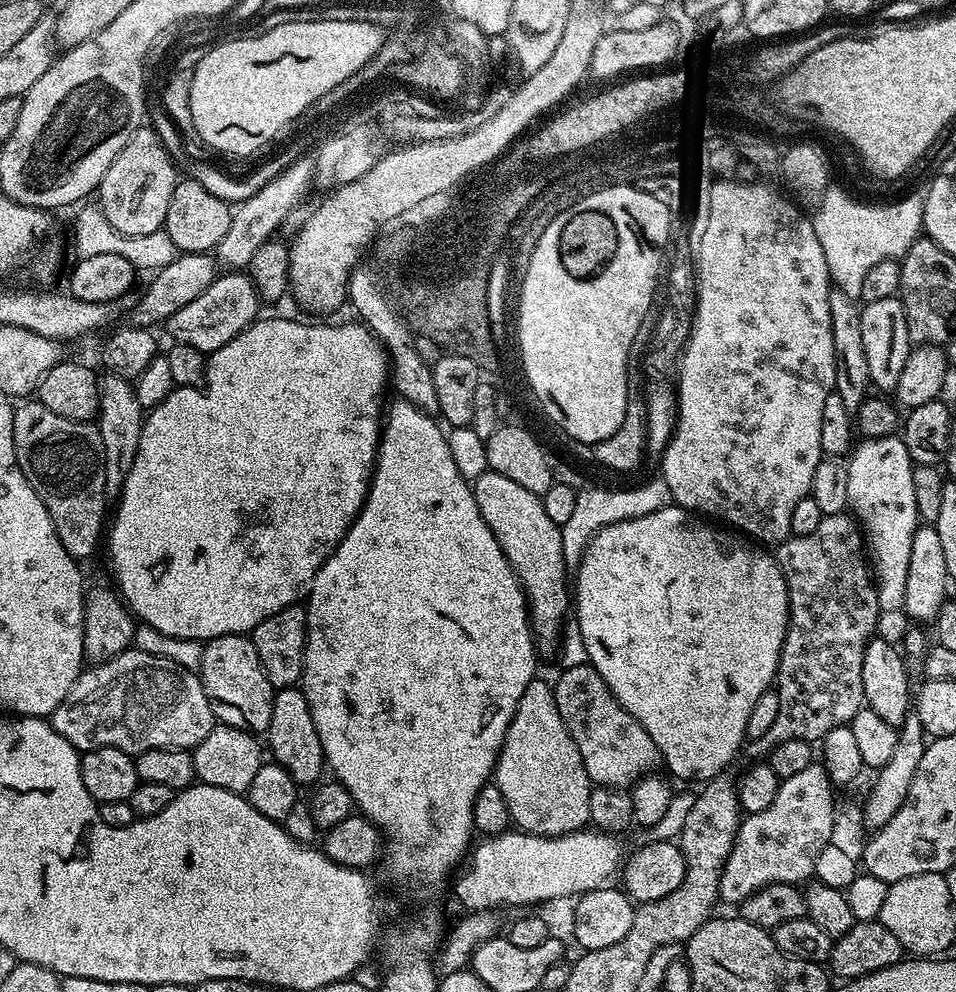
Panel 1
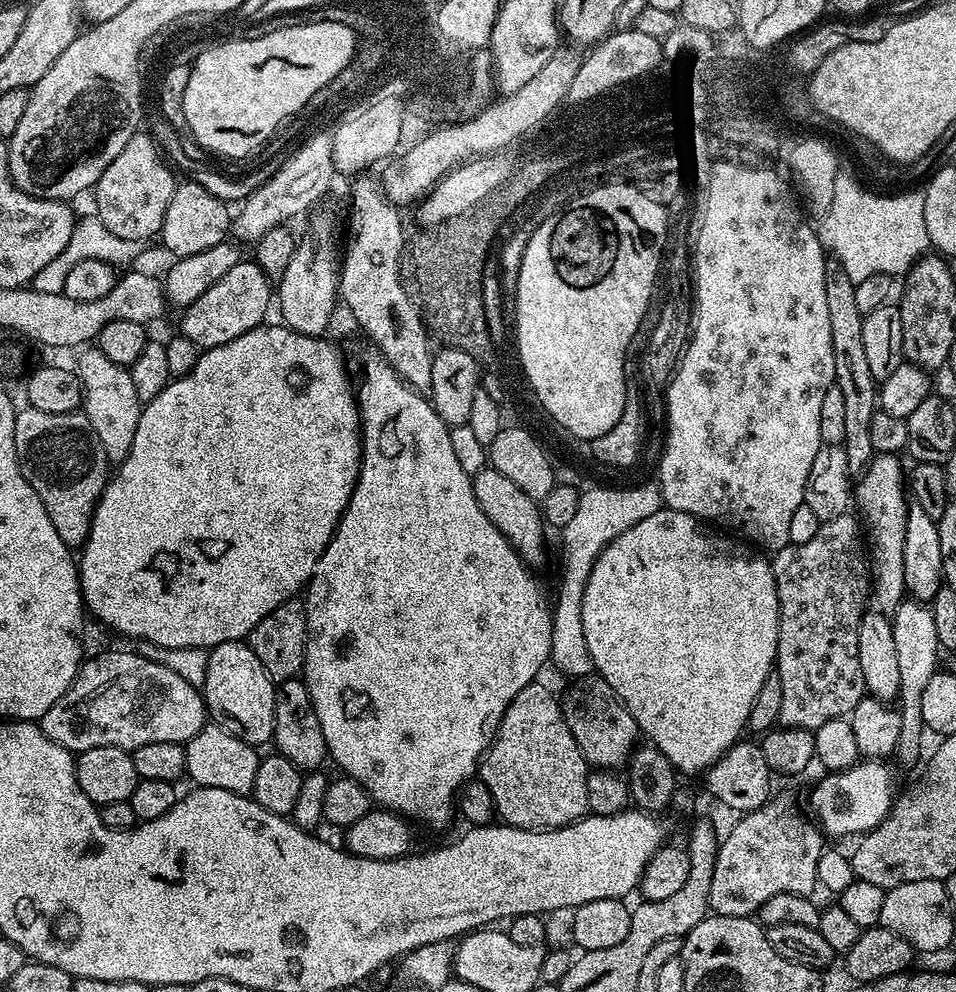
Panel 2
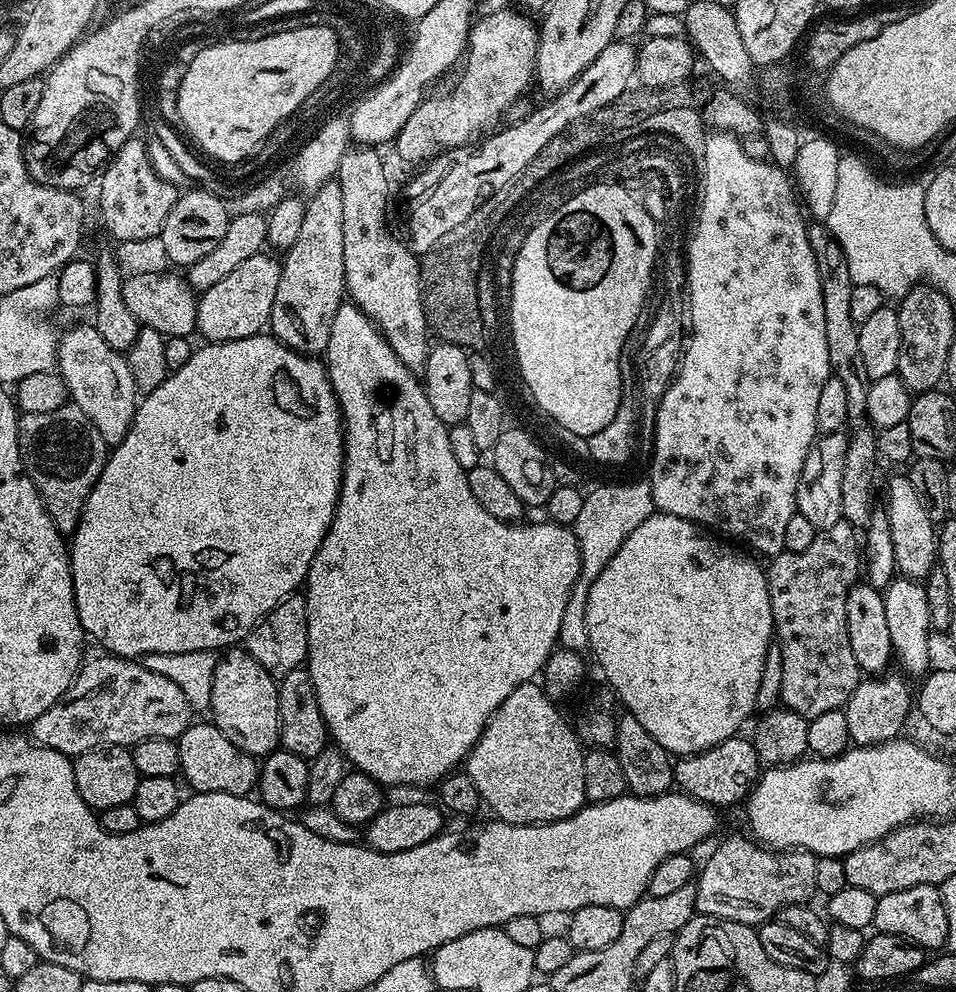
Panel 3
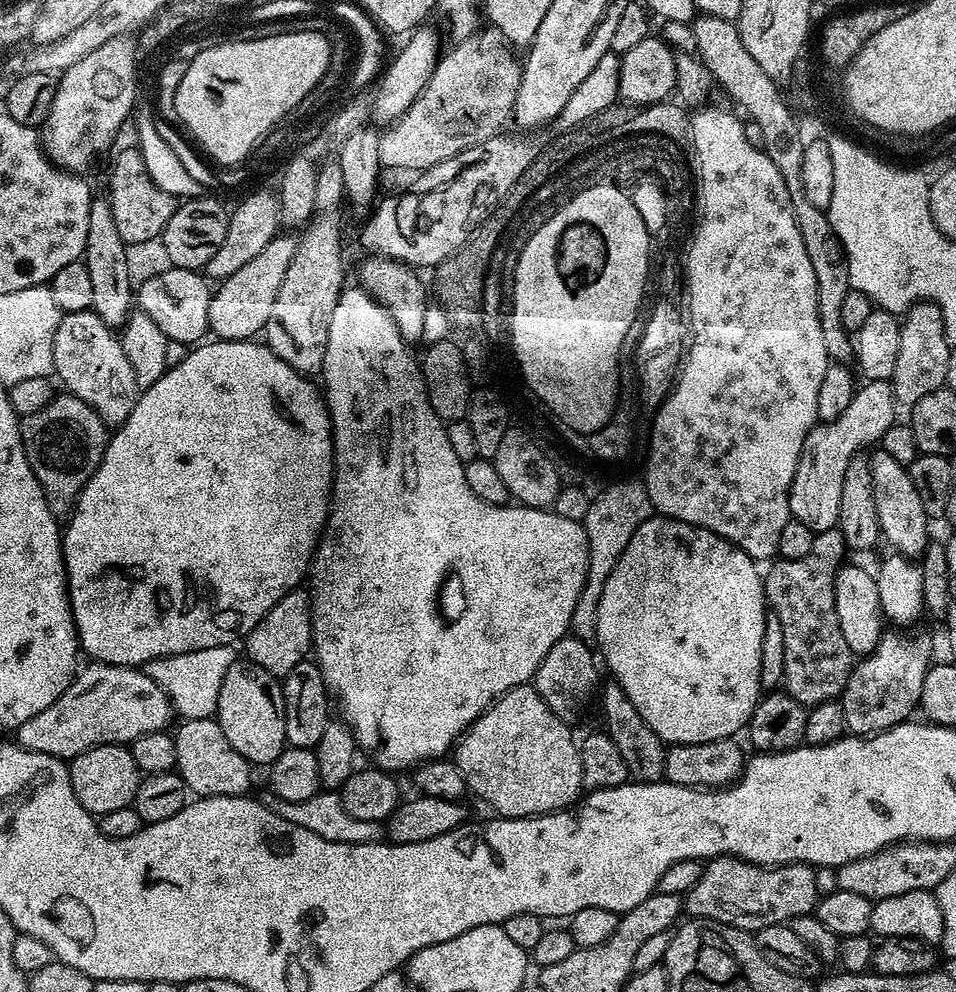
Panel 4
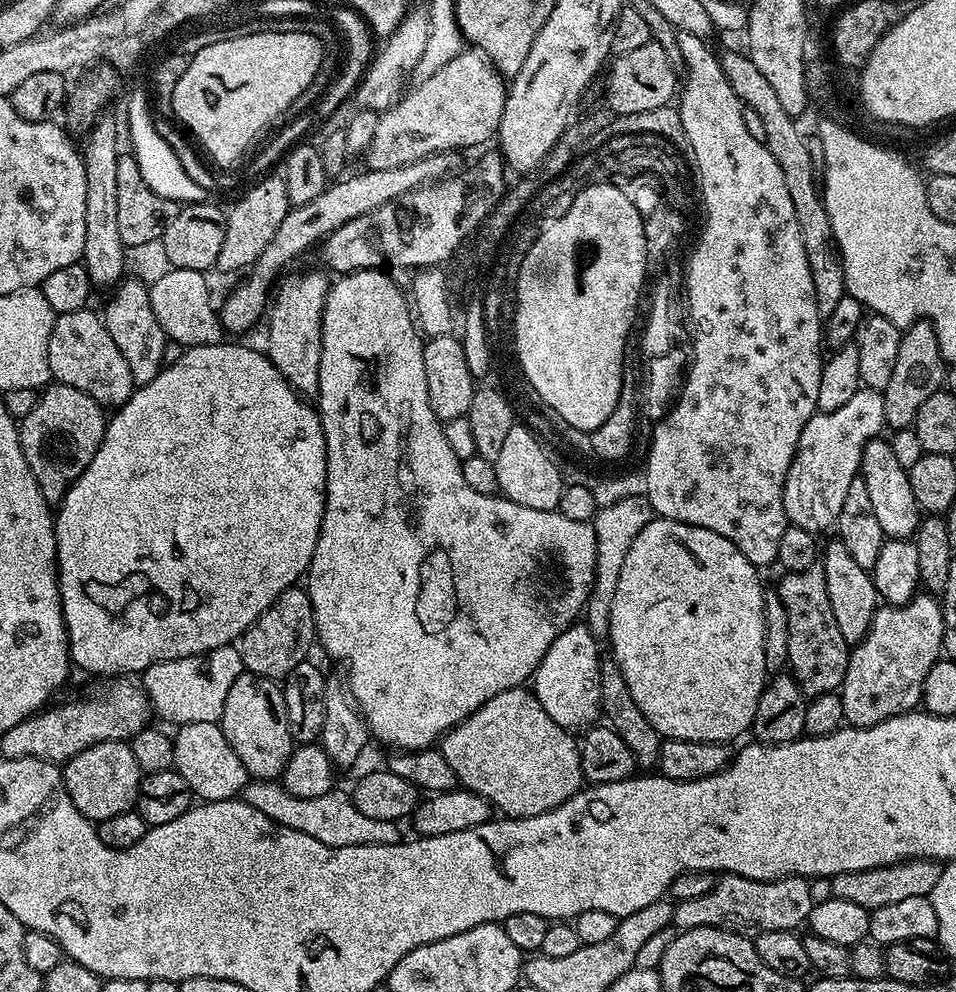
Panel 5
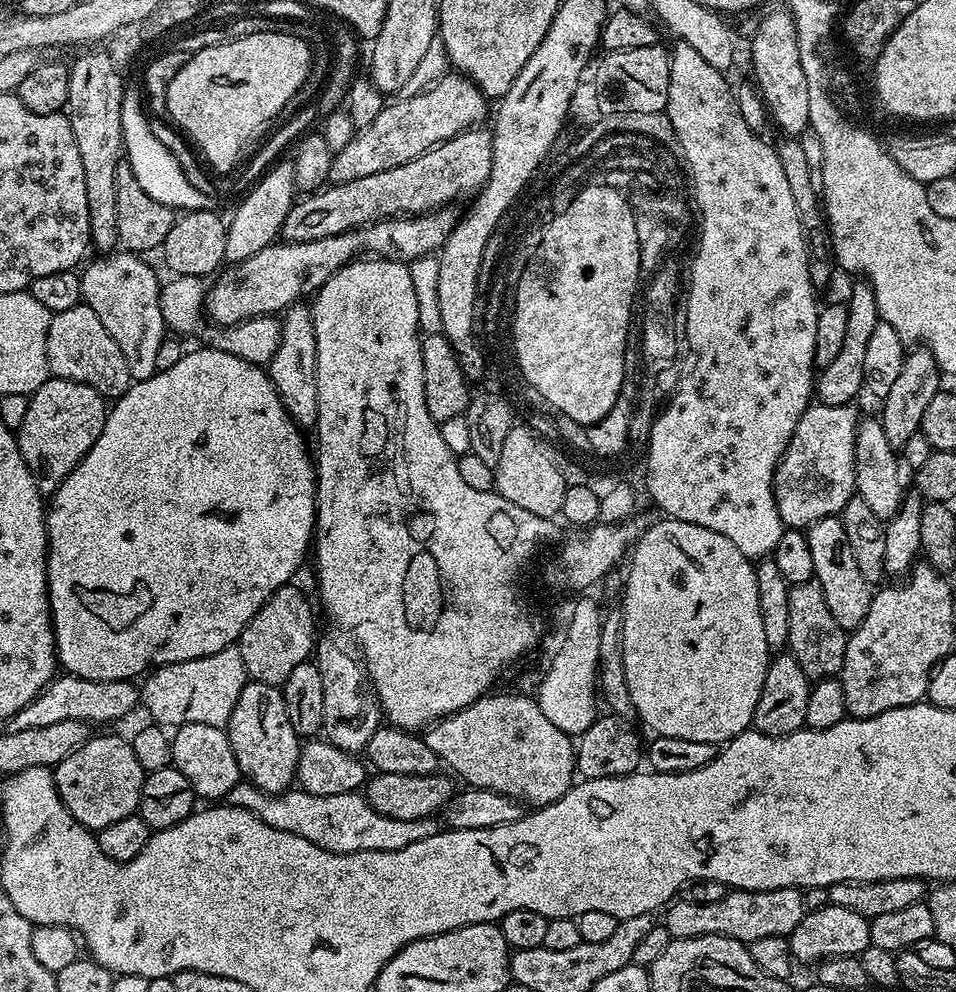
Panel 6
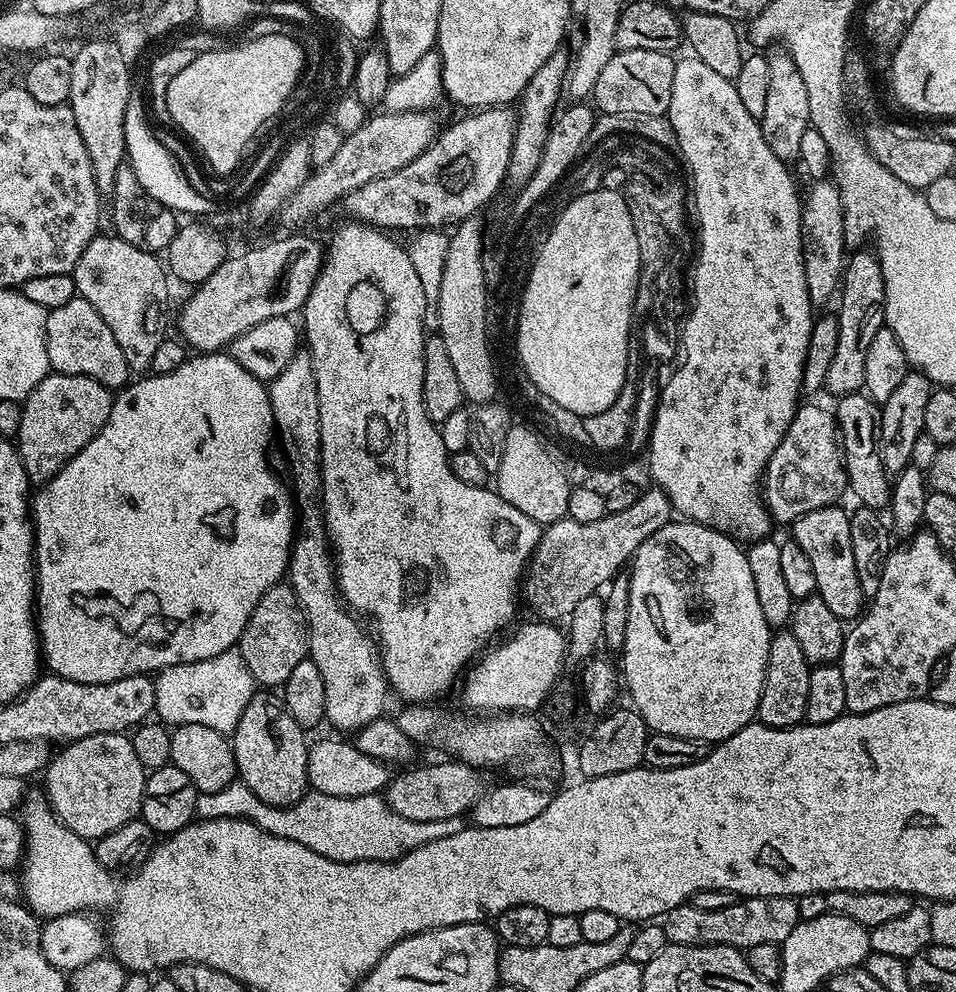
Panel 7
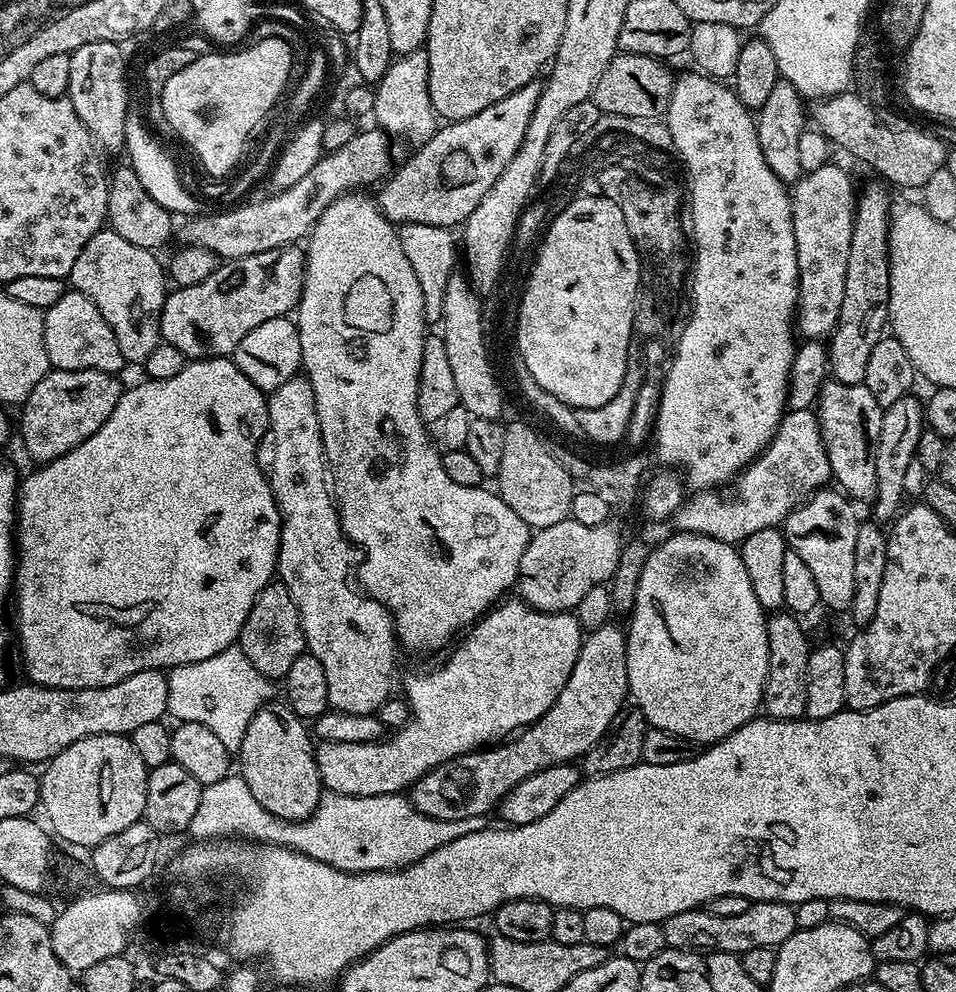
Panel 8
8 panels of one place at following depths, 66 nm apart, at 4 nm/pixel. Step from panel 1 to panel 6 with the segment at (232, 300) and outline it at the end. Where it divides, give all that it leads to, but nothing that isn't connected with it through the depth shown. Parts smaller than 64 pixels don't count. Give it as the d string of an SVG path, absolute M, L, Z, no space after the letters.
M483 127L468 131L437 144L394 170L381 170L367 178L354 178L345 184L327 186L297 199L286 222L282 236L287 243L310 242L330 238L334 234L372 224L375 220L389 220L392 216L418 216L421 212L434 212L438 208L455 205L455 200L467 201L475 197L488 182L492 166L492 133Z

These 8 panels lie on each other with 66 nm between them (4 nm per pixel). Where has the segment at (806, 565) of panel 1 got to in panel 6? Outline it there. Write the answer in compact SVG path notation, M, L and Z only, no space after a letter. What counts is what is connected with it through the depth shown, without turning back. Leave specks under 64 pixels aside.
M813 578L793 584L788 589L790 594L790 634L787 651L796 659L798 666L808 675L809 681L826 680L839 677L840 667L846 658L846 646L849 633L838 626L830 606L826 606L826 594L822 594L820 581Z

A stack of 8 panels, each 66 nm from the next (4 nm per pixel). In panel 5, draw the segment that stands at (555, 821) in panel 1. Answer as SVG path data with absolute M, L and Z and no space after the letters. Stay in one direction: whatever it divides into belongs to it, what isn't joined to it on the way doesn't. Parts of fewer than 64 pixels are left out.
M524 686L494 694L490 702L474 710L462 723L455 724L438 747L446 762L450 762L450 770L454 770L457 781L468 791L485 796L497 813L508 818L537 816L554 810L581 791L585 783L577 737L558 726L558 722L542 710L542 702L538 702L535 692Z

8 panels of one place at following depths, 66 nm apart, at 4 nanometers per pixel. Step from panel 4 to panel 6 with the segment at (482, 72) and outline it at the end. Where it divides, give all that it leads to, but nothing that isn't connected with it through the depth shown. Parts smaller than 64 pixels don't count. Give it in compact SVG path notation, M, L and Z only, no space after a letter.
M445 74L435 84L423 89L416 96L405 95L403 98L396 98L393 102L385 103L384 108L370 122L370 126L359 129L354 138L350 138L350 143L342 146L342 150L335 153L332 157L330 166L329 181L333 184L345 184L354 182L354 178L367 178L369 174L379 174L381 170L394 170L394 166L402 166L402 162L410 162L414 158L421 156L423 152L429 152L437 144L446 142L458 134L468 131L469 128L475 128L483 125L484 119L489 119L490 108L488 112L489 97L481 92L479 86L473 80L469 80L463 74Z

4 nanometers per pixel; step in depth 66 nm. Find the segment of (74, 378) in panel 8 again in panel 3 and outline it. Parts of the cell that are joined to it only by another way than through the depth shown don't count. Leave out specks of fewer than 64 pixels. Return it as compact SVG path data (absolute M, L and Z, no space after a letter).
M66 403L50 414L23 414L18 420L18 446L24 473L32 479L52 524L61 534L76 531L86 498L98 482L110 446L94 430L94 422L74 403Z

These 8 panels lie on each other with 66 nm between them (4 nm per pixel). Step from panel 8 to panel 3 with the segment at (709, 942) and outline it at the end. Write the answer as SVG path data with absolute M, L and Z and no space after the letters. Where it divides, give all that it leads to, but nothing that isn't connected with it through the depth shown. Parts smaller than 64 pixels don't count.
M747 835L744 836L726 837L699 869L698 879L695 881L696 910L699 915L717 916L730 922L759 926L773 919L780 909L791 904L807 904L813 899L811 896L817 895L814 866L818 857L814 853L806 852L803 848L773 850Z

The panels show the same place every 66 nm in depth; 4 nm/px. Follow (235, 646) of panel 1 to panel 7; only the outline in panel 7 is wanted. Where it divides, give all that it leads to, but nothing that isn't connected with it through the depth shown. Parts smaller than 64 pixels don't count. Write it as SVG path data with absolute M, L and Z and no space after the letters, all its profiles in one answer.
M258 690L250 698L246 710L242 710L242 718L238 720L238 726L230 733L234 758L236 759L236 771L239 779L262 802L266 802L275 808L288 808L302 799L304 793L309 791L308 783L308 749L309 741L304 741L305 729L288 713L283 699L275 691Z

